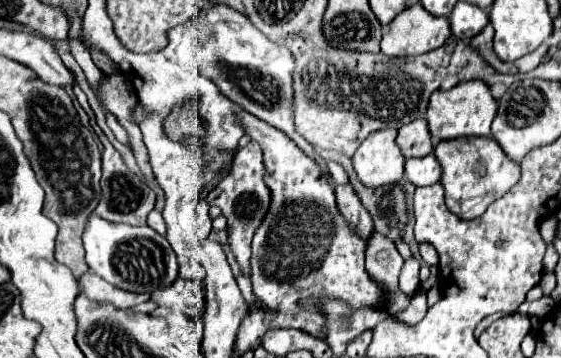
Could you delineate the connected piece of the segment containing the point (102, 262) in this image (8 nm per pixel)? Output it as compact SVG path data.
M91 214L83 232L83 246L89 270L121 290L151 294L177 280L177 258L171 244L149 226L113 224Z

